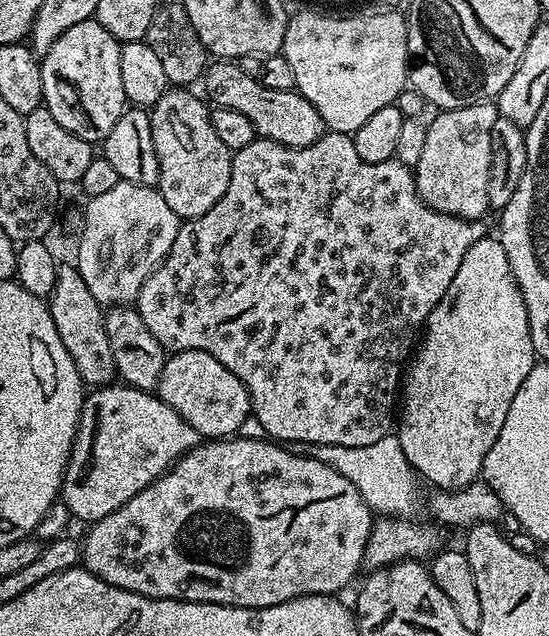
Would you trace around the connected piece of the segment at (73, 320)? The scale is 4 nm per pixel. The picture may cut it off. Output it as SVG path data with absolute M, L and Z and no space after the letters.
M62 263L58 267L55 286L47 297L47 303L55 322L55 330L59 330L59 338L63 338L67 354L71 354L75 370L79 370L81 383L86 386L108 386L114 383L118 361L111 354L111 342L107 342L103 306L97 301L95 294L87 290L83 274L79 274L79 270L72 263Z

